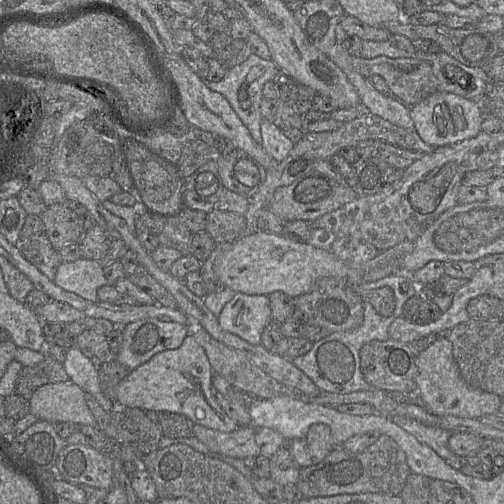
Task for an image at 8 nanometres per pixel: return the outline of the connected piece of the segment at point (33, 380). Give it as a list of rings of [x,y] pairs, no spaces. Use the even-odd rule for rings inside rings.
[[[45,352],[45,358],[39,364],[23,366],[17,375],[14,393],[29,401],[38,387],[68,380],[63,363]]]

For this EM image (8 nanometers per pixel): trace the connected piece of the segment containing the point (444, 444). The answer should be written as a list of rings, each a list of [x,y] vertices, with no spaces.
[[[394,415],[391,421],[413,435],[419,442],[432,448],[441,458],[443,458],[453,468],[459,470],[458,455],[454,454],[448,447],[448,440],[452,433],[439,427],[426,426],[415,419],[404,415]]]

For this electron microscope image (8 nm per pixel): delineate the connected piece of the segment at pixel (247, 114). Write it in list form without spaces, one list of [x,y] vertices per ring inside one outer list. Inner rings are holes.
[[[252,53],[241,64],[227,69],[220,81],[210,82],[202,79],[202,82],[207,88],[222,94],[227,99],[235,113],[249,130],[253,139],[258,144],[261,144],[261,122],[263,118],[260,113],[260,104],[264,98],[262,93],[263,86],[266,82],[273,81],[279,72],[278,67],[271,59],[264,60]]]

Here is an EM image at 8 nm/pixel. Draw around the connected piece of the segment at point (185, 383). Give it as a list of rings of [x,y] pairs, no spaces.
[[[189,327],[189,334],[181,346],[176,349],[164,350],[155,354],[150,360],[131,370],[128,375],[116,386],[116,404],[121,408],[142,408],[156,412],[166,411],[185,415],[194,424],[221,432],[232,432],[239,425],[231,419],[217,402],[212,378],[214,371],[202,346],[196,341]]]

